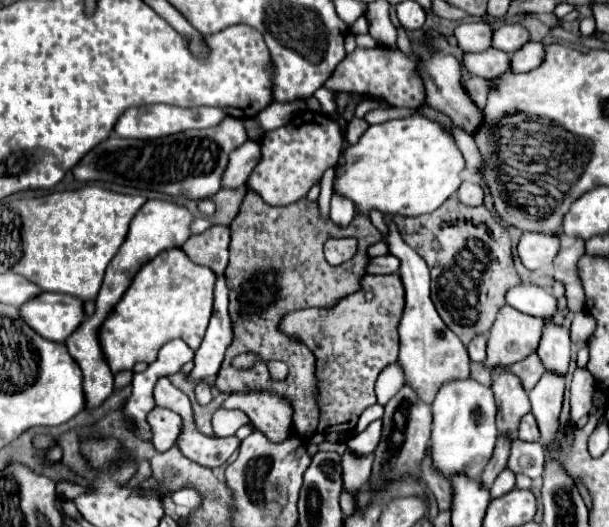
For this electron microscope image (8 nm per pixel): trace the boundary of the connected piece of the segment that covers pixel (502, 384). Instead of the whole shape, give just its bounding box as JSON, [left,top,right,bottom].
[491,368,531,438]

